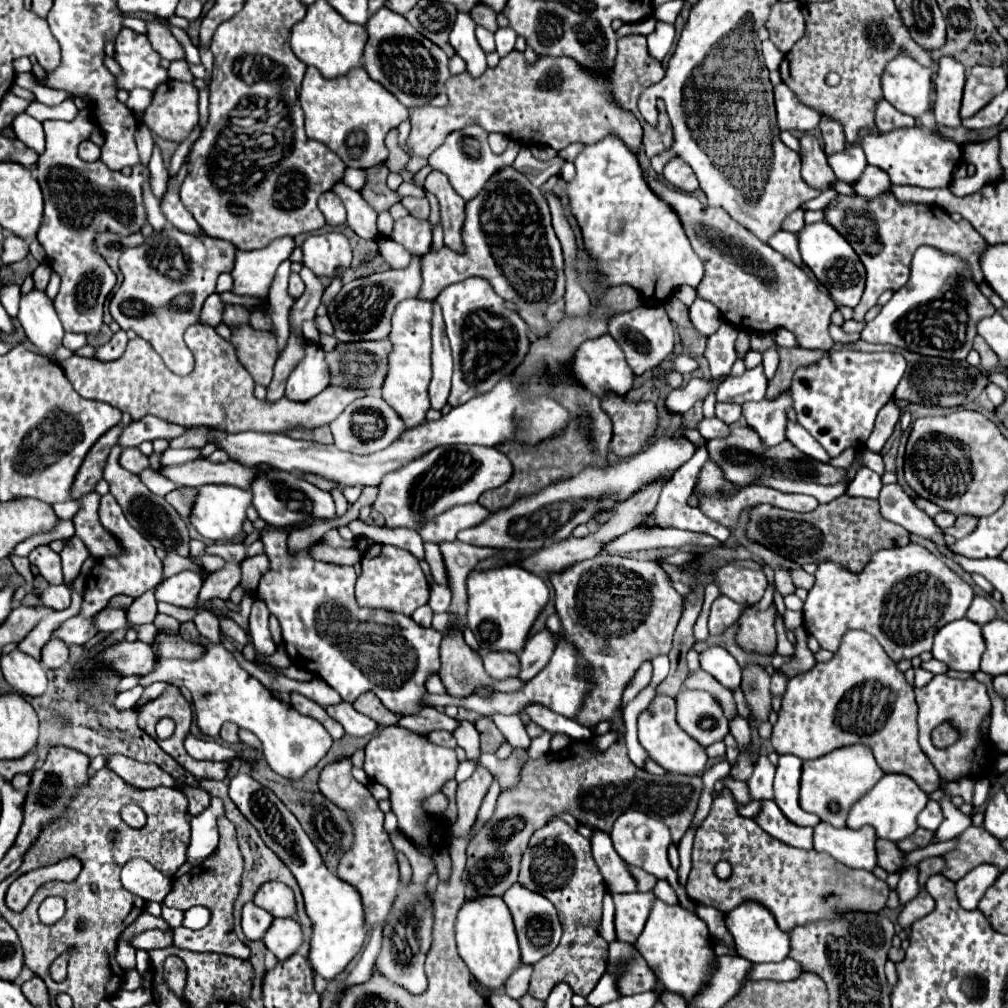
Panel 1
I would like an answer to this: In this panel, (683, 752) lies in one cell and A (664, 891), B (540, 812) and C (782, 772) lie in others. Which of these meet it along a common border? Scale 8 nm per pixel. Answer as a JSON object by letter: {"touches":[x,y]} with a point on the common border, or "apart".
{"A":"apart","B":{"touches":[684,774]},"C":"apart"}

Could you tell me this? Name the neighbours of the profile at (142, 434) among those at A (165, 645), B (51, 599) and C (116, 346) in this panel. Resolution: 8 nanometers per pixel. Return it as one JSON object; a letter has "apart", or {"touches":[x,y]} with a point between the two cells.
{"A":"apart","B":"apart","C":"apart"}

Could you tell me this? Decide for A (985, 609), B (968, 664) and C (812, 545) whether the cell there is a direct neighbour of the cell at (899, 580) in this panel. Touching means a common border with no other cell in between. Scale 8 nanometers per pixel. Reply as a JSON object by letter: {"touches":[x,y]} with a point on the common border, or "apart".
{"A":{"touches":[969,605]},"B":{"touches":[943,627]},"C":{"touches":[868,560]}}

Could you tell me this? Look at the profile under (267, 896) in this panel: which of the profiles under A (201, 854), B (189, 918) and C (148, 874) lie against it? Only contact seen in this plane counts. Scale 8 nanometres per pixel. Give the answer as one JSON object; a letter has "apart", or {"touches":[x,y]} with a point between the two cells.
{"A":"apart","B":"apart","C":"apart"}

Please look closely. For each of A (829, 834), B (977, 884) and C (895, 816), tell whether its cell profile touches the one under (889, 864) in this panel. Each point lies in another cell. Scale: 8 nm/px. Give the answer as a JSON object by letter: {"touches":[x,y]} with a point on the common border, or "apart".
{"A":{"touches":[876,852]},"B":"apart","C":{"touches":[887,839]}}

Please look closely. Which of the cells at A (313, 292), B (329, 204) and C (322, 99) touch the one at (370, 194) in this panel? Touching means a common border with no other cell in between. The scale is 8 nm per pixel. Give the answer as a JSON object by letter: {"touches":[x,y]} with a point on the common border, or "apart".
{"A":"apart","B":"apart","C":{"touches":[375,165]}}

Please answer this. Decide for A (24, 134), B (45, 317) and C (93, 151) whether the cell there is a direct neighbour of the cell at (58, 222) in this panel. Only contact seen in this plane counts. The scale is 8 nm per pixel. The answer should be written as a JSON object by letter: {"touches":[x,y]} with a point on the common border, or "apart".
{"A":{"touches":[44,138]},"B":{"touches":[58,317]},"C":{"touches":[80,157]}}

